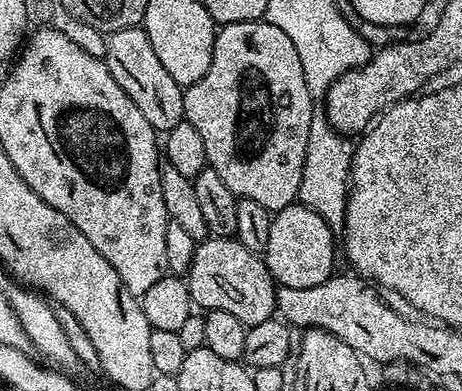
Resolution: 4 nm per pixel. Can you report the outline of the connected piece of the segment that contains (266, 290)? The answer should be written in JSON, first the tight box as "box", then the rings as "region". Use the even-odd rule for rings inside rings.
{"box":[187,238,277,328],"region":[[[214,238],[199,242],[187,275],[194,307],[202,311],[231,312],[246,328],[263,324],[277,314],[277,288],[264,257],[243,248],[236,238]]]}

